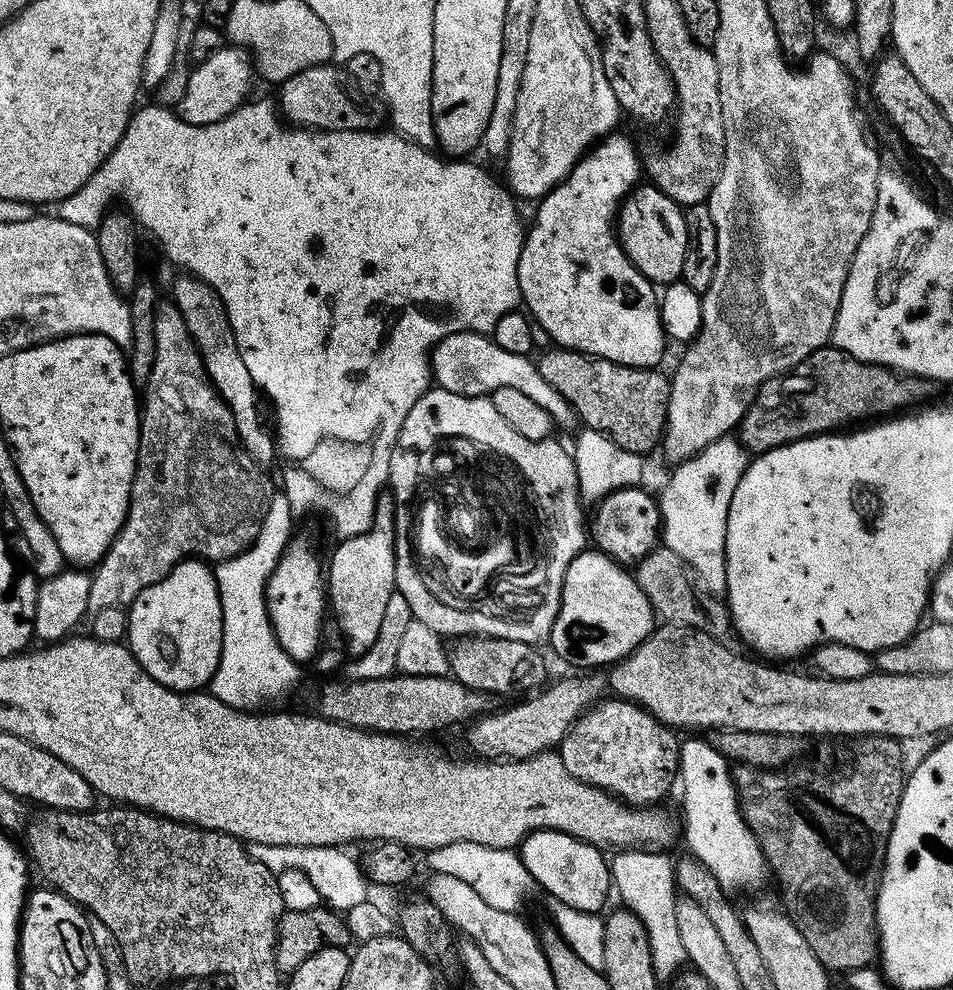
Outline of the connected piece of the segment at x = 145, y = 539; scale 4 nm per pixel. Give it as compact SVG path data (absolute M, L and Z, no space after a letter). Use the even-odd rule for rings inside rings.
M171 302L161 303L154 318L154 370L150 374L147 384L142 388L142 419L140 421L140 441L136 451L136 473L132 483L132 493L128 503L128 516L124 520L124 525L120 528L116 540L109 548L104 559L95 565L91 573L90 598L88 599L89 609L93 613L102 610L106 606L128 606L135 600L136 595L142 590L146 590L151 584L156 584L159 580L164 580L172 573L172 568L185 558L199 558L205 562L223 562L232 556L237 556L254 542L262 522L266 518L268 508L272 504L274 489L272 480L267 476L265 469L256 463L255 457L251 455L236 439L236 427L234 418L230 414L228 405L216 392L211 380L208 378L208 371L204 369L204 360L200 357L200 352L196 349L196 343L192 340L190 330L186 328L186 322L182 314L176 309L176 305Z

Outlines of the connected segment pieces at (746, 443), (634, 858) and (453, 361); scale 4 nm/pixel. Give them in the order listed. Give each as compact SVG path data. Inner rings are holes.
M825 346L807 356L795 370L770 378L755 389L748 409L744 412L742 444L749 453L759 454L768 452L771 448L781 448L784 444L792 444L795 440L803 440L805 436L822 436L829 432L847 429L857 422L884 418L889 414L899 413L909 406L919 405L921 403L919 400L927 394L928 387L930 387L929 381L924 378L894 372L891 368L881 368L879 364L863 364L861 360L855 360L845 352Z
M620 850L612 860L611 883L620 895L625 909L637 916L648 935L648 948L652 951L652 966L657 973L675 973L685 963L682 938L678 938L676 921L676 888L674 860L664 850ZM616 883L616 884L615 884ZM677 967L677 968L676 968ZM676 968L676 969L675 969Z
M455 332L439 340L430 353L430 376L439 387L468 396L487 396L502 386L514 386L514 390L522 390L538 402L551 416L553 425L568 428L574 424L574 413L566 398L542 378L535 363L527 355L504 350L483 332Z

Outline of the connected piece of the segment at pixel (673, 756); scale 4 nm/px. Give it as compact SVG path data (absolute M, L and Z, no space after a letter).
M611 699L597 703L580 715L566 740L558 746L560 757L567 772L589 787L617 796L630 806L648 806L671 786L672 780L674 784L680 759L677 733L639 703Z

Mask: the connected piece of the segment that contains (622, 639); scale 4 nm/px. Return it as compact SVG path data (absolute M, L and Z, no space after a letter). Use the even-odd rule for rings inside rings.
M599 550L580 552L570 562L563 587L558 592L560 606L553 624L550 648L573 668L596 670L600 668L599 664L615 665L635 652L655 629L654 612L628 612L632 600L638 599L641 591L634 583L633 573L631 576L628 572L631 571L622 570L617 561Z

